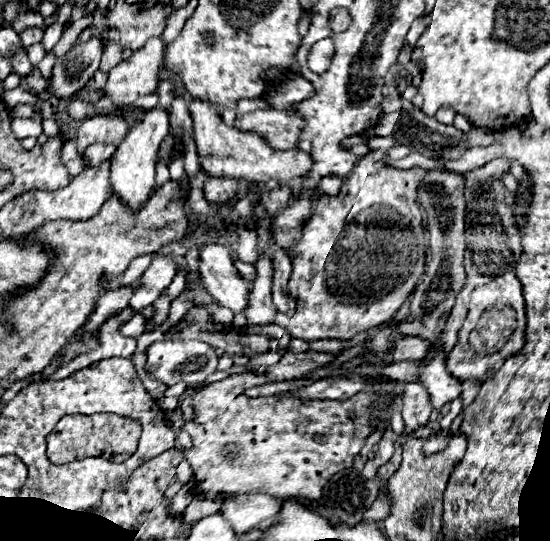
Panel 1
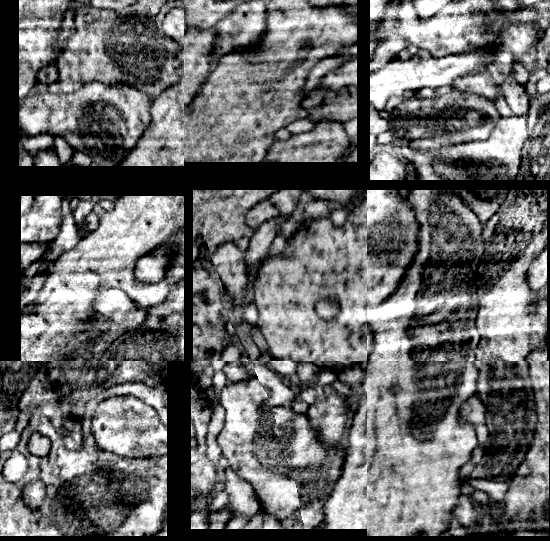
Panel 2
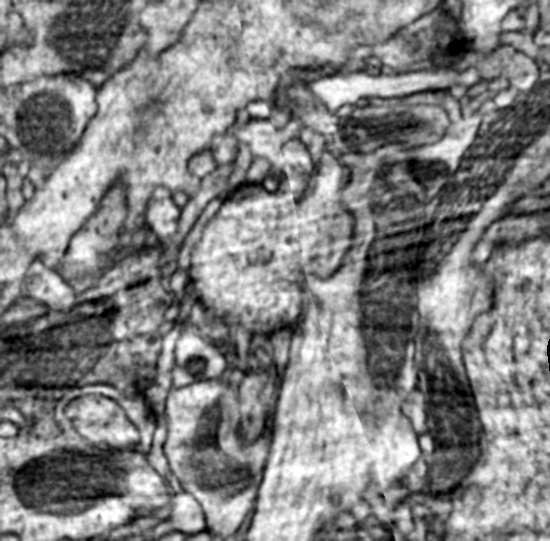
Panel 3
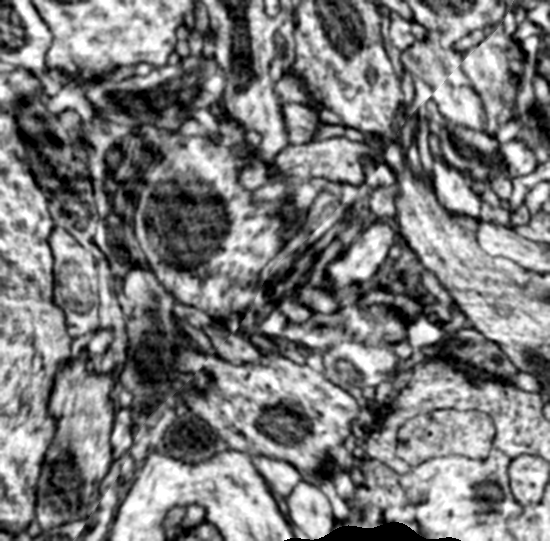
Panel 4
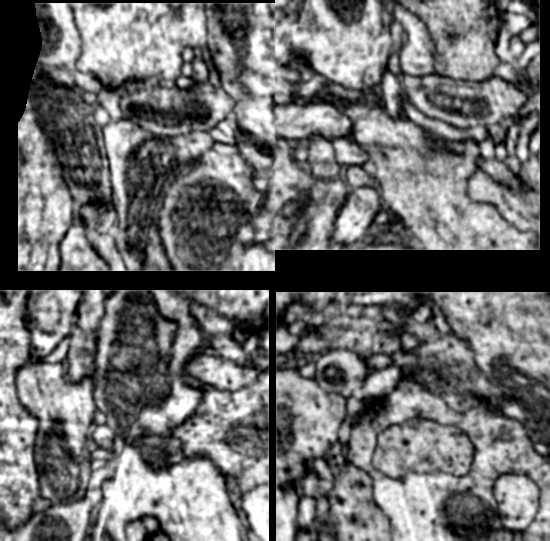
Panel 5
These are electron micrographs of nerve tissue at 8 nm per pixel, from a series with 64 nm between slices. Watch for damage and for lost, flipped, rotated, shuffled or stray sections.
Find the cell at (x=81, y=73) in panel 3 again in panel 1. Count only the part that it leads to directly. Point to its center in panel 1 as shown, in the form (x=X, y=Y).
(x=135, y=25)

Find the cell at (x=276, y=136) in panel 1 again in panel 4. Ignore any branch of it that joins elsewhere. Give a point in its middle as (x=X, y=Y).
(x=302, y=122)

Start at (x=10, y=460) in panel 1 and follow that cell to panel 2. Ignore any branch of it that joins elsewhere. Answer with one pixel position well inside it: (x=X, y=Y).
(x=33, y=493)

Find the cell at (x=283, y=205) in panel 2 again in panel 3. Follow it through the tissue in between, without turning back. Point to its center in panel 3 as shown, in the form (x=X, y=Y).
(x=224, y=148)

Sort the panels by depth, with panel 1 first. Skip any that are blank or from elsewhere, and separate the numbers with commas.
1, 4, 5, 2, 3

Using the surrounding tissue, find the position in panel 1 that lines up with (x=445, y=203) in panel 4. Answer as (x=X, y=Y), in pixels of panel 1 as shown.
(x=139, y=180)

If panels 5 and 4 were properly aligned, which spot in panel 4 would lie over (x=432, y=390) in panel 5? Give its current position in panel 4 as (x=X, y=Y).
(x=452, y=375)

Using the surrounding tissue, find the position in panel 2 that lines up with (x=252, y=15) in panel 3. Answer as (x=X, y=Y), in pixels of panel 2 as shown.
(x=276, y=22)

